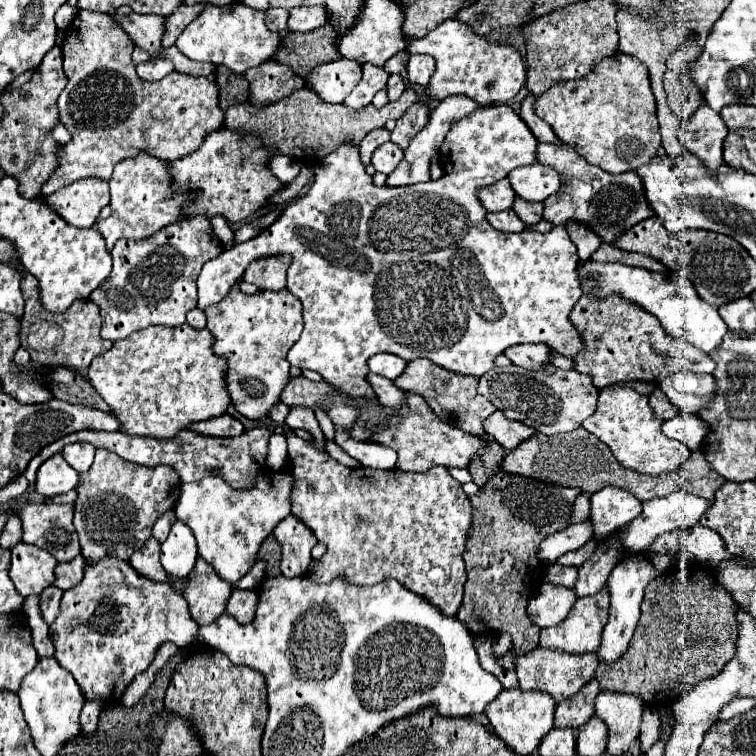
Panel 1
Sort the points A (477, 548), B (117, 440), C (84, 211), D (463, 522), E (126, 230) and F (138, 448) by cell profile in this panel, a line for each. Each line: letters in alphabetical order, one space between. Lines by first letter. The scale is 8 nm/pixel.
A
B F
C
D
E

